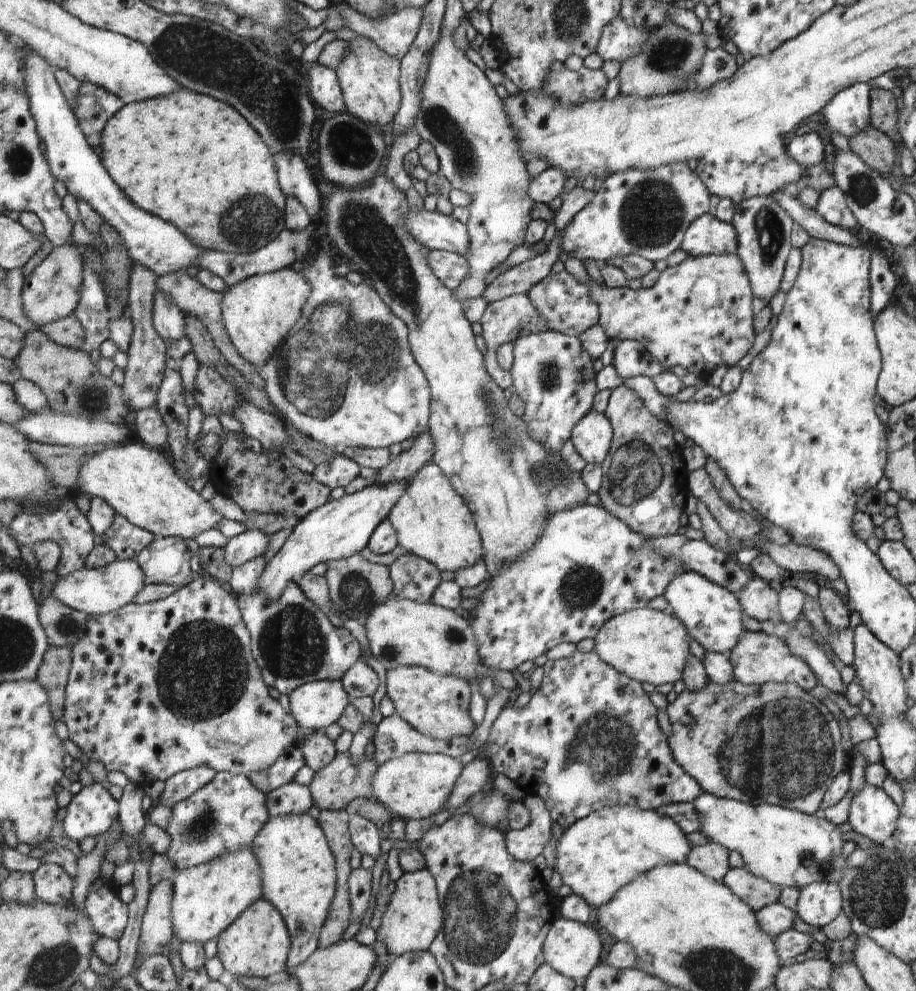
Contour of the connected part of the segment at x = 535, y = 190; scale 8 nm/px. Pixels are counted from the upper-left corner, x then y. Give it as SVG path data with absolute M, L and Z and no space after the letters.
M549 166L534 177L530 183L529 195L534 203L546 203L547 205L557 196L561 196L567 176L560 167Z

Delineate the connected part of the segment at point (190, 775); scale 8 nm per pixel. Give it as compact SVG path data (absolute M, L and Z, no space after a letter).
M208 765L178 773L167 780L161 804L174 808L178 803L188 800L193 794L207 787L218 773Z

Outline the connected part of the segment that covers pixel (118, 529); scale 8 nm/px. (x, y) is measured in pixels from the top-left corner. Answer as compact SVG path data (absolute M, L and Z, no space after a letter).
M118 515L106 534L104 544L117 552L118 559L138 560L140 553L155 540L153 532L136 526L125 516Z

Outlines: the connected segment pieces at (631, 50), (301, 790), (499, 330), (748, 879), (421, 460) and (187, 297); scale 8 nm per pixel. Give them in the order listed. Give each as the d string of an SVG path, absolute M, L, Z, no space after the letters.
M619 14L604 26L600 44L595 50L603 61L622 64L638 56L643 44L654 30L630 26Z
M294 781L284 783L268 794L268 809L270 817L282 815L301 815L308 813L314 801L308 786Z
M527 294L510 295L509 297L487 304L487 307L479 320L482 326L481 335L489 346L486 347L485 361L489 375L501 386L502 390L510 388L513 384L510 371L501 368L497 361L496 351L498 344L513 342L522 335L539 333L549 330L545 318L534 308Z
M742 868L728 869L723 876L723 883L737 894L754 912L770 906L772 902L779 902L781 886L772 886L769 880L754 876L753 873Z
M429 432L417 436L409 450L392 457L391 461L378 471L375 482L388 484L411 480L425 464L433 460L434 451L433 437Z
M186 271L159 276L157 283L158 289L170 293L183 311L199 316L206 323L206 326L210 329L212 336L215 338L218 348L221 348L228 362L231 362L234 368L243 374L243 377L250 385L257 389L262 389L265 385L265 380L262 380L262 377L258 374L257 368L253 364L250 364L250 361L247 361L245 357L237 351L237 347L230 336L229 328L226 326L223 313L225 293L208 288L198 277L192 278Z

